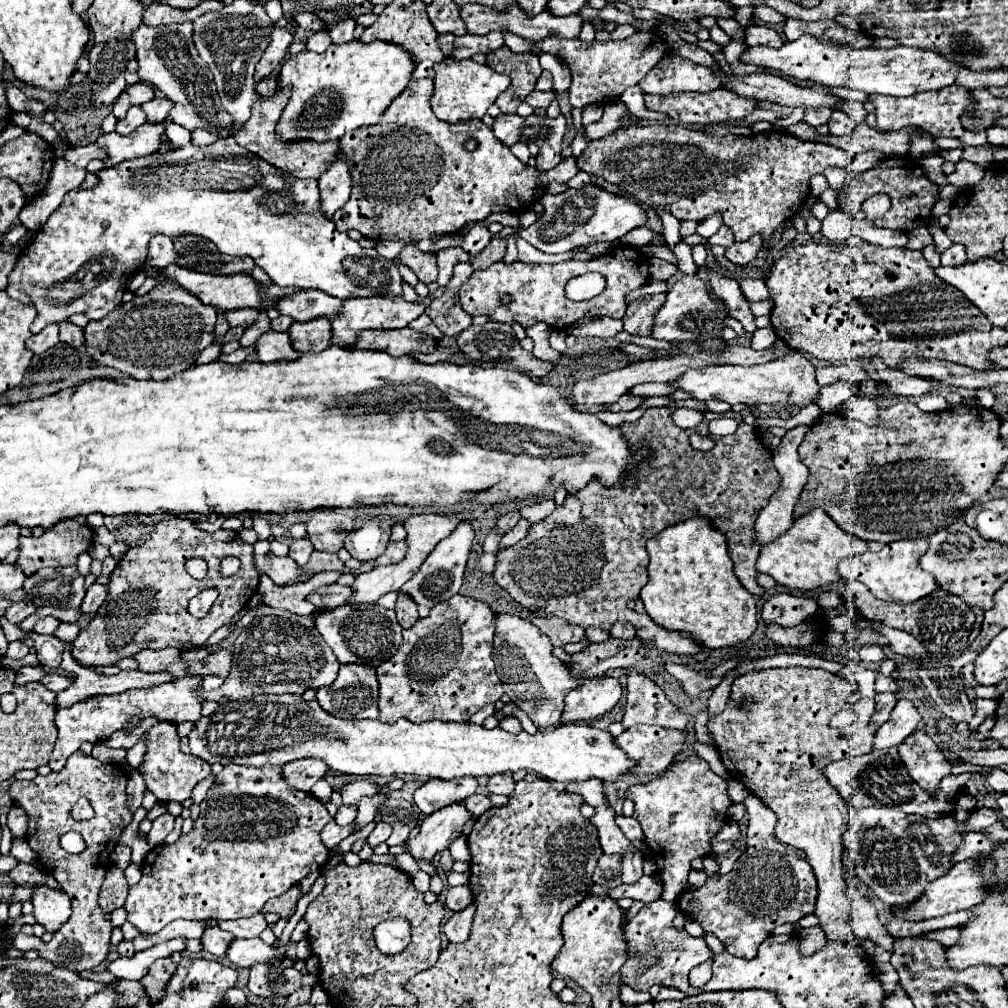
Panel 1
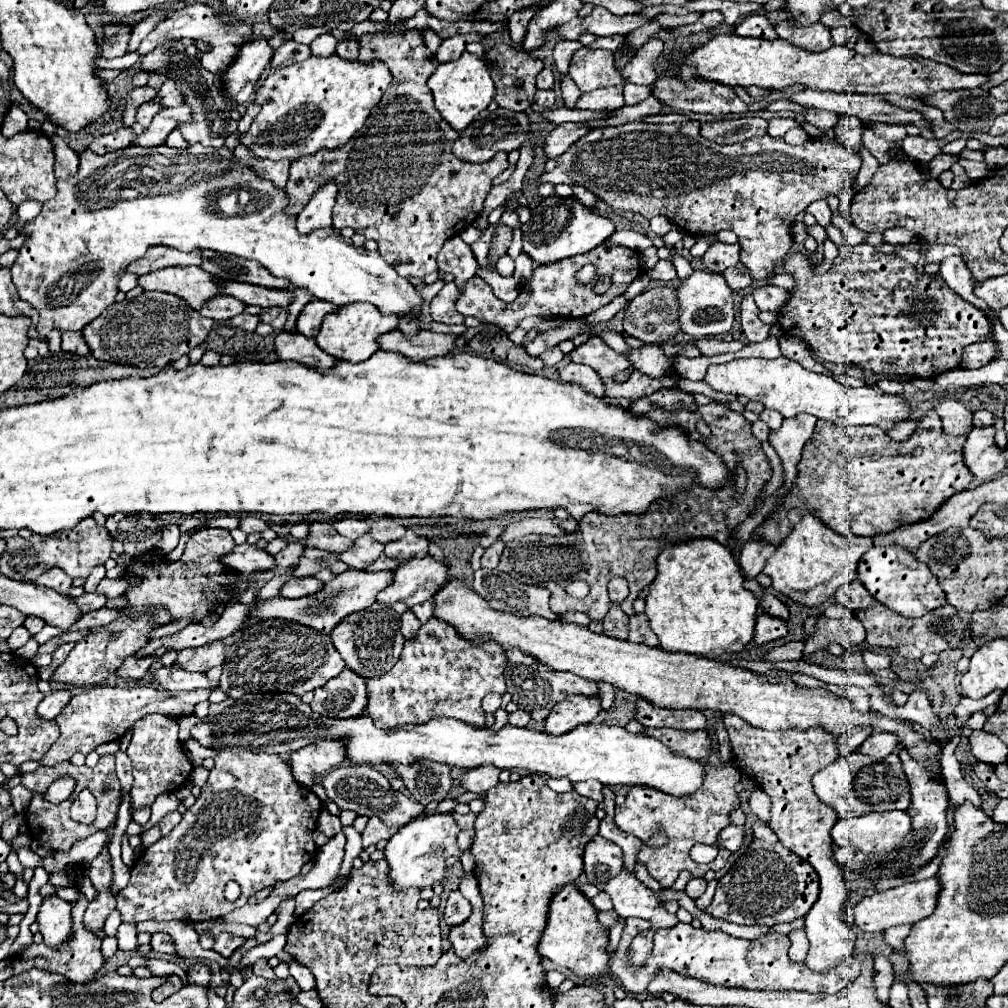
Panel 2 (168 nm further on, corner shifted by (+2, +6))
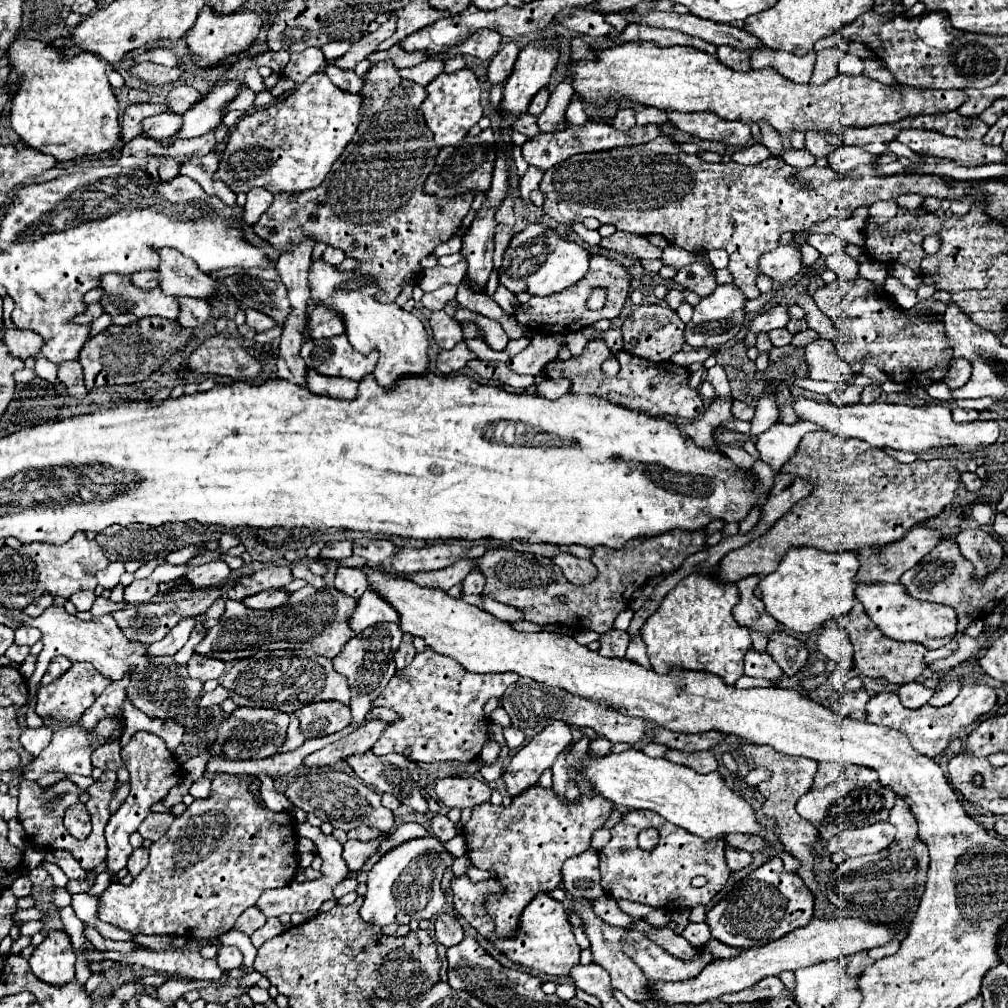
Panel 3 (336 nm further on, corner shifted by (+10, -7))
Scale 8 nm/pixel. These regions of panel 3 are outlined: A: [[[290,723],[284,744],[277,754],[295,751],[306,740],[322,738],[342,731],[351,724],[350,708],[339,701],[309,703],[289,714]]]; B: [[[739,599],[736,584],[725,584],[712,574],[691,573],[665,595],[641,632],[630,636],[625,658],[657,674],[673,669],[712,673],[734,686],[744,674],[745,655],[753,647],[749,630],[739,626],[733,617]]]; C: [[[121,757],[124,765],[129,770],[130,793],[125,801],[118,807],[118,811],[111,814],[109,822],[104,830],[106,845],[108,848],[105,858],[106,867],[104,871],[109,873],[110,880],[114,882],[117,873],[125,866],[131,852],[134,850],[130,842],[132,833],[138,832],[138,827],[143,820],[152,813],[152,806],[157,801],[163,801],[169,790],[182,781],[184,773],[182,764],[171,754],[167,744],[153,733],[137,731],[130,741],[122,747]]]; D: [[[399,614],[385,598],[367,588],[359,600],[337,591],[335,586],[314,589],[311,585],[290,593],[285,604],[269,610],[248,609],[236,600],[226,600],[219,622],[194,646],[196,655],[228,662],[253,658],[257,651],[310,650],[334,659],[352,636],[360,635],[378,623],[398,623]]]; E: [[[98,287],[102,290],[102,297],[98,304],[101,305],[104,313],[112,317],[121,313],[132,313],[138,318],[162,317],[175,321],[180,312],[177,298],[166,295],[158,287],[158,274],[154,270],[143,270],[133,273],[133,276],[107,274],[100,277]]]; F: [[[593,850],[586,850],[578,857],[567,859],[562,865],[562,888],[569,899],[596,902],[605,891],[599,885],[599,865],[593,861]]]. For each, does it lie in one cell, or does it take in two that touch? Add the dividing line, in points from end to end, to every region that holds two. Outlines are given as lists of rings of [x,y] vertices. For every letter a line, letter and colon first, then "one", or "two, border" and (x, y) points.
A: two, border (294, 713), (298, 720), (300, 732), (305, 740)
B: two, border (641, 632), (645, 650), (651, 667)
C: one
D: two, border (357, 600), (348, 621), (352, 635)
E: two, border (130, 276), (130, 280), (139, 287), (145, 289), (157, 287)
F: one

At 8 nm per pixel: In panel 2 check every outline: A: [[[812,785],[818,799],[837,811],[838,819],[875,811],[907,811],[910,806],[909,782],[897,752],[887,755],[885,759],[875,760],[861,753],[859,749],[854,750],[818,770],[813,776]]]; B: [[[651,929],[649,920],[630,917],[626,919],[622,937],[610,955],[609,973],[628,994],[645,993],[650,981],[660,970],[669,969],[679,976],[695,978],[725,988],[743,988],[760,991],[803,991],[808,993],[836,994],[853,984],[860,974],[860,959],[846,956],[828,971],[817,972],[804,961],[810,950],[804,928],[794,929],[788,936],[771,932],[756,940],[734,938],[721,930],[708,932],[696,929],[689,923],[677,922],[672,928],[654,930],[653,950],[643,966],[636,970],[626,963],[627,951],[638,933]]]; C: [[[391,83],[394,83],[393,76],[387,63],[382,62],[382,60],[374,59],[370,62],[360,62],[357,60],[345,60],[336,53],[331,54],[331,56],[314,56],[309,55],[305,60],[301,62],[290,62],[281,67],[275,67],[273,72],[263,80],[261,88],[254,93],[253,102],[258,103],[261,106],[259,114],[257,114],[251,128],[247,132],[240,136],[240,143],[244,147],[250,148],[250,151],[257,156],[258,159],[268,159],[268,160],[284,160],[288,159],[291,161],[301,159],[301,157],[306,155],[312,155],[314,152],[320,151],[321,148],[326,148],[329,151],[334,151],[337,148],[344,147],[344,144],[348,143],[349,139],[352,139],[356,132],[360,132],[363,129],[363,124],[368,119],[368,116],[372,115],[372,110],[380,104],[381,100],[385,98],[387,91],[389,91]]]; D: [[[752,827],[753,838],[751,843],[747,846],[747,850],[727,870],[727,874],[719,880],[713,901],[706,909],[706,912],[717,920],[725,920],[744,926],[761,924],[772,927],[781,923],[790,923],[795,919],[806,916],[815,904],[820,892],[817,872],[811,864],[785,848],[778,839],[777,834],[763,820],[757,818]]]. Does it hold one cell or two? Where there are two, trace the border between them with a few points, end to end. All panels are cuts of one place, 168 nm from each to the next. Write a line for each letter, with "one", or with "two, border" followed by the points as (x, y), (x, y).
A: one
B: two, border (788, 936), (788, 957), (793, 961), (804, 961)
C: one
D: one

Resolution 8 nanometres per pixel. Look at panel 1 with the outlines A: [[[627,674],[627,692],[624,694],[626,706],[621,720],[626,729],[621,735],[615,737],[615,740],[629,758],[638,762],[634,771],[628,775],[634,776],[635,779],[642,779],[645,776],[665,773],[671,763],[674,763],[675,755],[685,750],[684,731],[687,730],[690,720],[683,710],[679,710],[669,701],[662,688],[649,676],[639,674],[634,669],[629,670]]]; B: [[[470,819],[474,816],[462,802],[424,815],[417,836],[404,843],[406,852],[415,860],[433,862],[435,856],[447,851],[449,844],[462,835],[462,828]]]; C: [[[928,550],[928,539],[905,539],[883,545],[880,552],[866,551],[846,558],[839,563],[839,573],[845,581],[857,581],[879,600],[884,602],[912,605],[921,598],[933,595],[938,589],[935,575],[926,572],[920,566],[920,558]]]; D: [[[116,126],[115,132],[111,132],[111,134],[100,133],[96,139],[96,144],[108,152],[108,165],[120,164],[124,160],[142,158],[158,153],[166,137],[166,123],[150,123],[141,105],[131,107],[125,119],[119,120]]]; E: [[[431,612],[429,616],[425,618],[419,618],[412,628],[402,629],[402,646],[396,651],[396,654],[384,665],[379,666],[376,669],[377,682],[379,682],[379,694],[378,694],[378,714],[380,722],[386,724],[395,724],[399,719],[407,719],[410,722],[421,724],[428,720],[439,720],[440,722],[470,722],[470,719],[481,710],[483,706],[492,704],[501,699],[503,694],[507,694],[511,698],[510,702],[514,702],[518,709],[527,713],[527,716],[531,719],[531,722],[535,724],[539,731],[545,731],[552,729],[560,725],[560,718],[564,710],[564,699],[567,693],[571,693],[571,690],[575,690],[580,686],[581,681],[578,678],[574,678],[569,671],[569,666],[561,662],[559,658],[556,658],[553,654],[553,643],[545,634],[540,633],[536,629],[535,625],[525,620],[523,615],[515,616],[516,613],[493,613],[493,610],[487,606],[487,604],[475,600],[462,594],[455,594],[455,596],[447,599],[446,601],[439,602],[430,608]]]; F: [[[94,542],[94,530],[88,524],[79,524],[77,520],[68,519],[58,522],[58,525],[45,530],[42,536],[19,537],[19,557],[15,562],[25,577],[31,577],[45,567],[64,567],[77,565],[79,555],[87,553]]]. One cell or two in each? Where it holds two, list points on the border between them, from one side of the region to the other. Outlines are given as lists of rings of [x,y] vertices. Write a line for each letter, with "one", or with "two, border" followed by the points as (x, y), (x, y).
A: two, border (626, 728), (636, 723), (642, 723), (673, 727), (683, 731)
B: one
C: one
D: two, border (147, 122), (142, 123), (130, 133), (122, 134), (115, 131)
E: two, border (496, 613), (494, 616), (493, 662), (504, 693)
F: one

